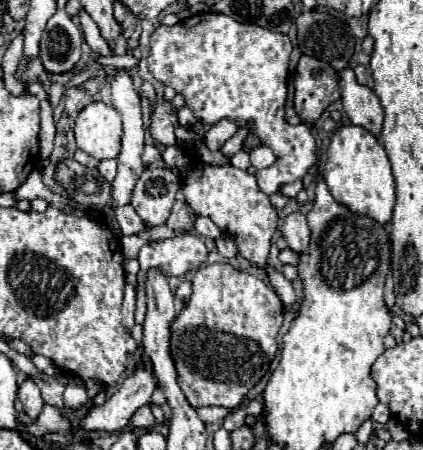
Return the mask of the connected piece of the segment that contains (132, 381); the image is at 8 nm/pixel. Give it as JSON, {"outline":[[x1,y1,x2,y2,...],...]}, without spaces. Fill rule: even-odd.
{"outline":[[147,359,139,361,125,383,119,385,119,389,101,407,89,409,81,427,85,431,121,431,129,425,129,419,139,407,149,405,155,387,157,383,147,367]]}

